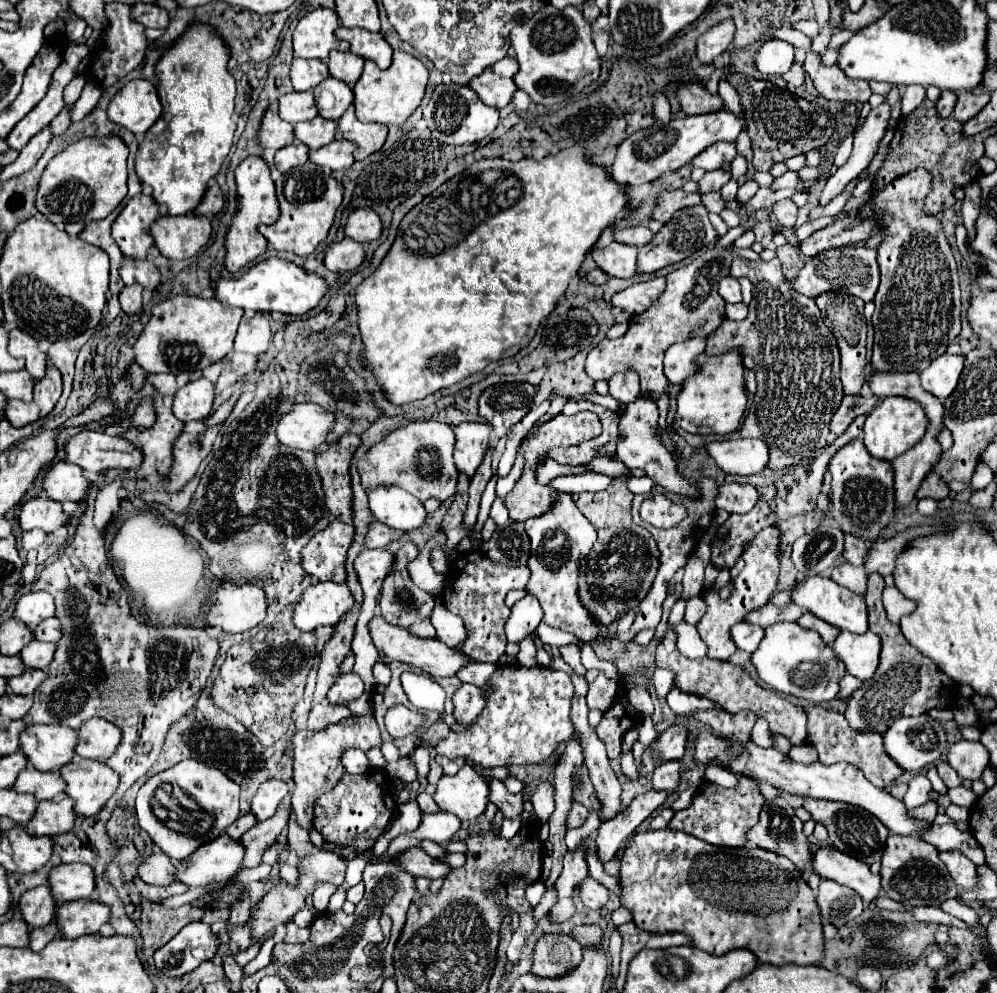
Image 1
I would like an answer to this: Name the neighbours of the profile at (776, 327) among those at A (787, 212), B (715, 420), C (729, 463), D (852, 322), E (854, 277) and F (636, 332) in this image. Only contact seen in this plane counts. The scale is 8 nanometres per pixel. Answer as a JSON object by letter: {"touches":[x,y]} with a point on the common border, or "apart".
{"A":"apart","B":{"touches":[723,353]},"C":{"touches":[767,448]},"D":{"touches":[837,344]},"E":{"touches":[799,291]},"F":{"touches":[714,330]}}

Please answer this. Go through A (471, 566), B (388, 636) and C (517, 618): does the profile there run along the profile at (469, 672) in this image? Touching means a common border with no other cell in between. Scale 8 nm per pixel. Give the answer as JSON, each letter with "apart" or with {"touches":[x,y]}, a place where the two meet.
{"A":{"touches":[485,661]},"B":{"touches":[463,667]},"C":"apart"}

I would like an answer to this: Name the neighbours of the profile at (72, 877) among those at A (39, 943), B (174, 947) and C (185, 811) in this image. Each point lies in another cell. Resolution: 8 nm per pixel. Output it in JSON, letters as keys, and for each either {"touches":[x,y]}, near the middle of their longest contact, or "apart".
{"A":"apart","B":"apart","C":"apart"}

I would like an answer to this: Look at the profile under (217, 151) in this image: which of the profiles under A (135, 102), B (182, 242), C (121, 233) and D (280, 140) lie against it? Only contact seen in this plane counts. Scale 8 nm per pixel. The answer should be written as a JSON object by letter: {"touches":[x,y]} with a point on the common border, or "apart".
{"A":{"touches":[161,113]},"B":{"touches":[179,214]},"C":{"touches":[151,197]},"D":"apart"}

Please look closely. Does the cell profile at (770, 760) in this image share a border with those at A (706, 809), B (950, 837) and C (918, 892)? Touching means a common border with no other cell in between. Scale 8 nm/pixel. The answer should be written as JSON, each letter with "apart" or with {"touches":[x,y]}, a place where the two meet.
{"A":{"touches":[749,777]},"B":{"touches":[927,831]},"C":{"touches":[906,835]}}

